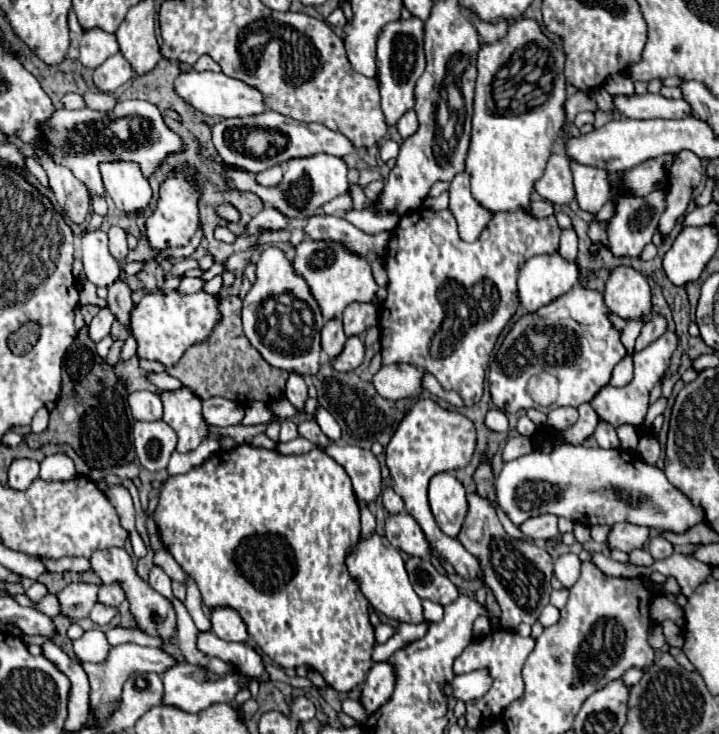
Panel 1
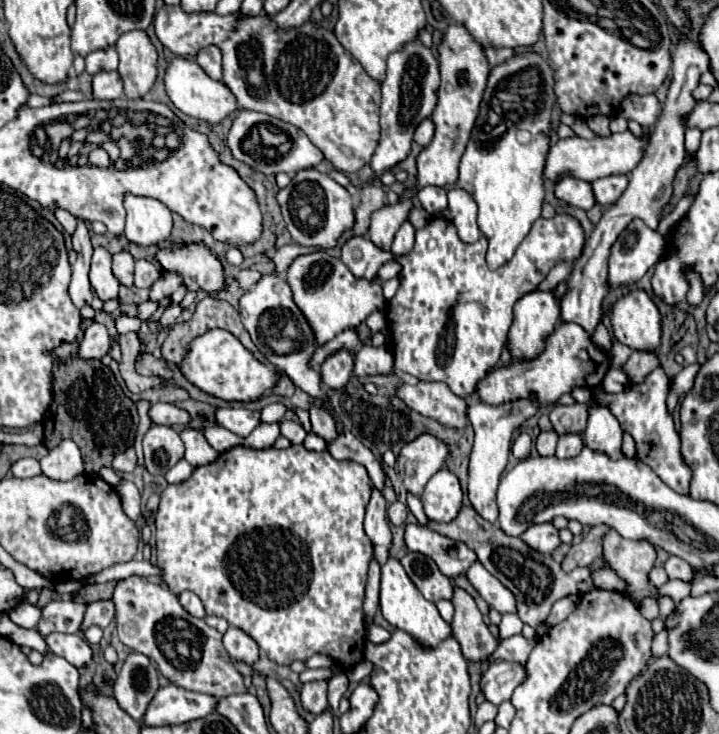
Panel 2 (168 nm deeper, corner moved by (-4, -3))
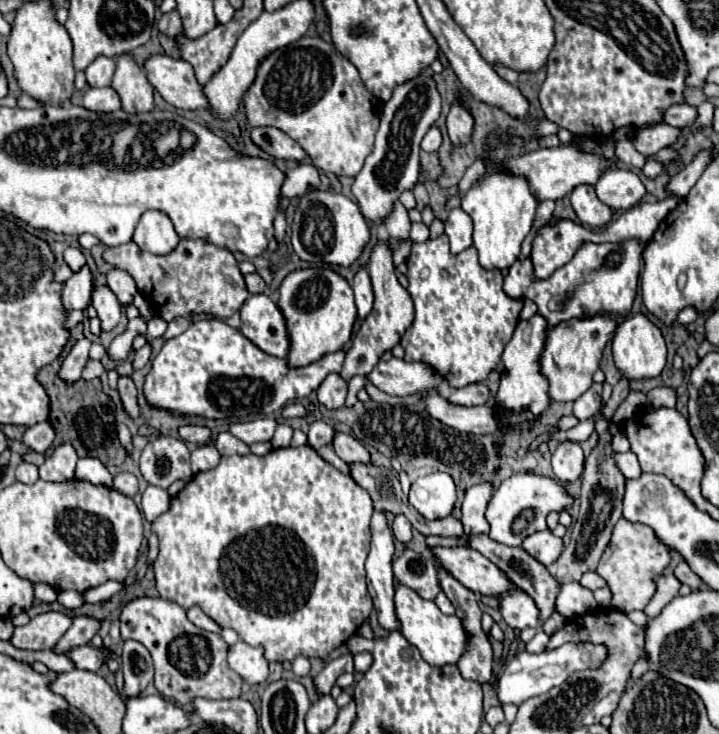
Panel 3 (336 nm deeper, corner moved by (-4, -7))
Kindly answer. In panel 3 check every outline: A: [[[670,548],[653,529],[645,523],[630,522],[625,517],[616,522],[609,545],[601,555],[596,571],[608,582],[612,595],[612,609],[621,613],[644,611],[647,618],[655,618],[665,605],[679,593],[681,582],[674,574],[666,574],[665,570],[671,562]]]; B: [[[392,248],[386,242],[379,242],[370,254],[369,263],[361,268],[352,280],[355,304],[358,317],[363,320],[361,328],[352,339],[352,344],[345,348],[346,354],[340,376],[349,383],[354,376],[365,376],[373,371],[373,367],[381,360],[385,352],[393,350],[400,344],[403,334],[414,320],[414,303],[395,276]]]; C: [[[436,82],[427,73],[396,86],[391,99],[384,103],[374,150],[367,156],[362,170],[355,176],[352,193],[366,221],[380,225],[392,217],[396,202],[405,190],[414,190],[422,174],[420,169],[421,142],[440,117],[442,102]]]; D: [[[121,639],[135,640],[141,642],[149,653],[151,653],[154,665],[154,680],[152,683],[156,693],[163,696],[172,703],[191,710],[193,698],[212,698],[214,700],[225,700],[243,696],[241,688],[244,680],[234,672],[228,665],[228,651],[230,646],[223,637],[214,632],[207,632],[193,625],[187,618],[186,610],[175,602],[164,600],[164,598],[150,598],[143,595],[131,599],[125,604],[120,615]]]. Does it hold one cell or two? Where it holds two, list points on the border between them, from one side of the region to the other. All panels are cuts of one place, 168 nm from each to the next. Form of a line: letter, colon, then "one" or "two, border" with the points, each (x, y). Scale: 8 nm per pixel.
A: two, border (664, 572), (654, 581), (654, 593), (646, 603), (644, 610)
B: two, border (366, 267), (365, 269), (371, 282), (373, 304), (369, 313), (362, 319)
C: one
D: one

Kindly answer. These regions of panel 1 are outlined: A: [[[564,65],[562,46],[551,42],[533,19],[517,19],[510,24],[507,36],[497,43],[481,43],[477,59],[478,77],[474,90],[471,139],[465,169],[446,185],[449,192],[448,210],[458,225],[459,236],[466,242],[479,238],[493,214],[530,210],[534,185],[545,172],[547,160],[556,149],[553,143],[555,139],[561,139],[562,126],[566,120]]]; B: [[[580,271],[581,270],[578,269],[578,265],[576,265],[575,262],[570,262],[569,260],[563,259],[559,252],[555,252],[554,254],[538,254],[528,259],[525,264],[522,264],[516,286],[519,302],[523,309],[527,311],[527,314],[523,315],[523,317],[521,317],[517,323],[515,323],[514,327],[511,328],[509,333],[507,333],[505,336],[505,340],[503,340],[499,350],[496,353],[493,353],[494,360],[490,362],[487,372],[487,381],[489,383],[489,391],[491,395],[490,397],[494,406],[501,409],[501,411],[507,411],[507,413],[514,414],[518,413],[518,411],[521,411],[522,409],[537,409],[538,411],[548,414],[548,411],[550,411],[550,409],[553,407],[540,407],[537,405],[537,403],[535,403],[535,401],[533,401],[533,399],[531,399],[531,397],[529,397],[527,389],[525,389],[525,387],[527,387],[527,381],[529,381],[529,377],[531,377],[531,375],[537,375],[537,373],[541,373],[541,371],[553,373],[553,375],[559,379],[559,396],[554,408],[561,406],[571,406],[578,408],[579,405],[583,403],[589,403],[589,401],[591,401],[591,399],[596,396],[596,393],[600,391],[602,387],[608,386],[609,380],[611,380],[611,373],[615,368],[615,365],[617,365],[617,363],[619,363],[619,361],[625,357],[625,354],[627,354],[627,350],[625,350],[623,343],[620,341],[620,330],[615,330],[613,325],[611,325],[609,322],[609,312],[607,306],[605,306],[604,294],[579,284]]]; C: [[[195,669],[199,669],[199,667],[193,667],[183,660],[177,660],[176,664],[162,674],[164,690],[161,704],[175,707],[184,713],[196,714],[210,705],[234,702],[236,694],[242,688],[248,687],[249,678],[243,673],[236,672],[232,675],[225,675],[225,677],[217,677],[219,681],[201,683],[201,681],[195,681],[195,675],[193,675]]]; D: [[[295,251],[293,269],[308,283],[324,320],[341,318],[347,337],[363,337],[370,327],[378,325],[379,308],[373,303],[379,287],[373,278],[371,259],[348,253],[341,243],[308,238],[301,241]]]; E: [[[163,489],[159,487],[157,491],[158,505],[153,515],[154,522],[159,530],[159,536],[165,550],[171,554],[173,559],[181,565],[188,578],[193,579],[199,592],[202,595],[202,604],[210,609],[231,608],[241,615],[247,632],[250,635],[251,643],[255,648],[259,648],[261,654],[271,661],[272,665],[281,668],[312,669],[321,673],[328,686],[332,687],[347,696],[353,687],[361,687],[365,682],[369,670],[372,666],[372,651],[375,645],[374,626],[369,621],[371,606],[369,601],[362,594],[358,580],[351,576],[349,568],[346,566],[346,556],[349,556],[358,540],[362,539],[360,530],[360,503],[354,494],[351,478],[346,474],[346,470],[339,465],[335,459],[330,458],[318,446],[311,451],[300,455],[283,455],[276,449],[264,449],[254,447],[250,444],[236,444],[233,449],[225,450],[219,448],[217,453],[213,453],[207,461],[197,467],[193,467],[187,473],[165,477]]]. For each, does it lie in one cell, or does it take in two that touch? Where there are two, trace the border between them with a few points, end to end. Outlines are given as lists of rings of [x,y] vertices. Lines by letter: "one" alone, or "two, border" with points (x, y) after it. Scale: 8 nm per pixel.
A: two, border (465, 170), (469, 177), (470, 193), (492, 214)
B: two, border (578, 284), (575, 284), (567, 292), (564, 292), (547, 304), (527, 313)
C: one
D: two, border (372, 304), (370, 302), (352, 302), (342, 312), (341, 317)
E: one

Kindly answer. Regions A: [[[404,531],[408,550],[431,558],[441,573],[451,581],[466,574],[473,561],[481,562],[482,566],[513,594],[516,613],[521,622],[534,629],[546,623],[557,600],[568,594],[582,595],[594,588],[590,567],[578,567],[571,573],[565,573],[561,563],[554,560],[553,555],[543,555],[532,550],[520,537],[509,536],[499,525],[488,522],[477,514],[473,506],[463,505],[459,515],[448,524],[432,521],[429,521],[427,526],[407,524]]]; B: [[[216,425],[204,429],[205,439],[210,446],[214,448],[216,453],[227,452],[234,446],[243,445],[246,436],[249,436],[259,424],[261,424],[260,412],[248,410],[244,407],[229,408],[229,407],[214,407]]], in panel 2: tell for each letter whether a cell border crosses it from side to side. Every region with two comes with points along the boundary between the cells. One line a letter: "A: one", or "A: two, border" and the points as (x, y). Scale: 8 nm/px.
A: two, border (427, 526), (451, 539), (462, 541), (474, 553), (476, 560)
B: two, border (216, 425), (225, 427), (243, 439)

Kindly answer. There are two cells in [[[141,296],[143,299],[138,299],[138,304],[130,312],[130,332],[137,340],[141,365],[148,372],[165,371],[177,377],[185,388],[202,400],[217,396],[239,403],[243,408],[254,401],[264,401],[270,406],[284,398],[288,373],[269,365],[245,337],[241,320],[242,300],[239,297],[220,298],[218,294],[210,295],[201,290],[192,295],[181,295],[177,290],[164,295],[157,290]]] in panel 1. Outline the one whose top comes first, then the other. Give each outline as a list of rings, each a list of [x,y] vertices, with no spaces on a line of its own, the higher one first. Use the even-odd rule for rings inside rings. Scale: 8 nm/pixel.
[[[157,290],[141,296],[143,299],[138,299],[138,304],[130,312],[130,332],[137,340],[137,355],[141,361],[176,366],[189,347],[207,341],[213,327],[221,320],[220,308],[217,307],[218,294],[210,295],[199,290],[192,295],[181,295],[176,290],[164,295]]]
[[[237,296],[219,298],[217,307],[220,308],[221,320],[213,327],[212,334],[207,341],[189,347],[176,366],[167,367],[144,360],[141,361],[142,367],[148,372],[165,371],[170,376],[177,377],[185,388],[195,392],[202,400],[217,396],[246,408],[254,401],[264,401],[270,406],[284,398],[288,373],[269,365],[245,337],[241,320],[242,300]]]

